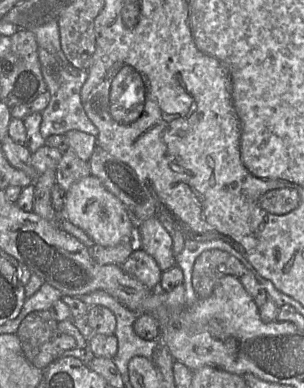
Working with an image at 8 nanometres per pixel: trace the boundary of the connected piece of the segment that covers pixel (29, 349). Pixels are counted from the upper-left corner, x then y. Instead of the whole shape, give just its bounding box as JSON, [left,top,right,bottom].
[16,310,77,370]

